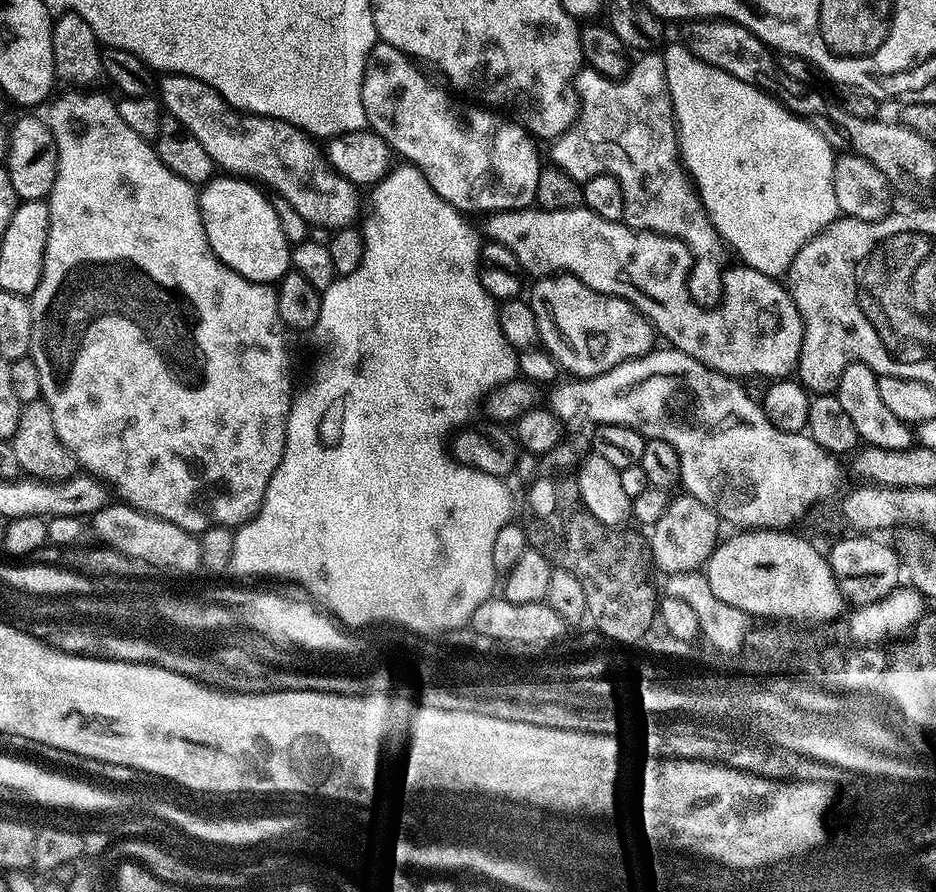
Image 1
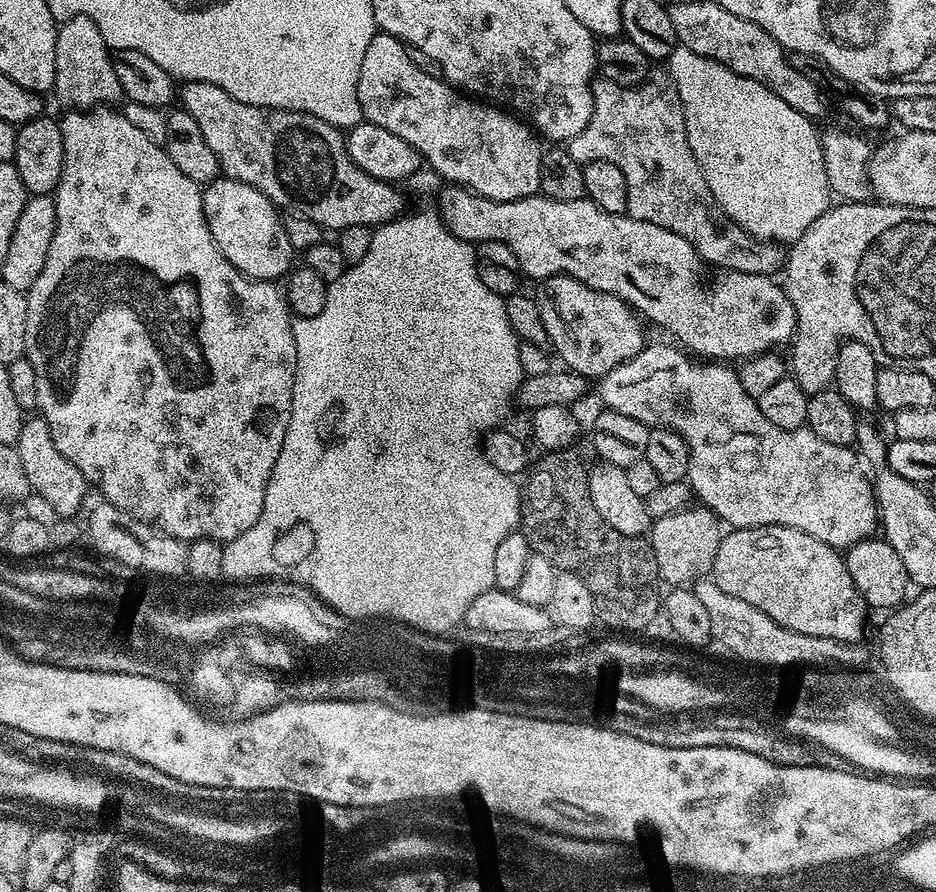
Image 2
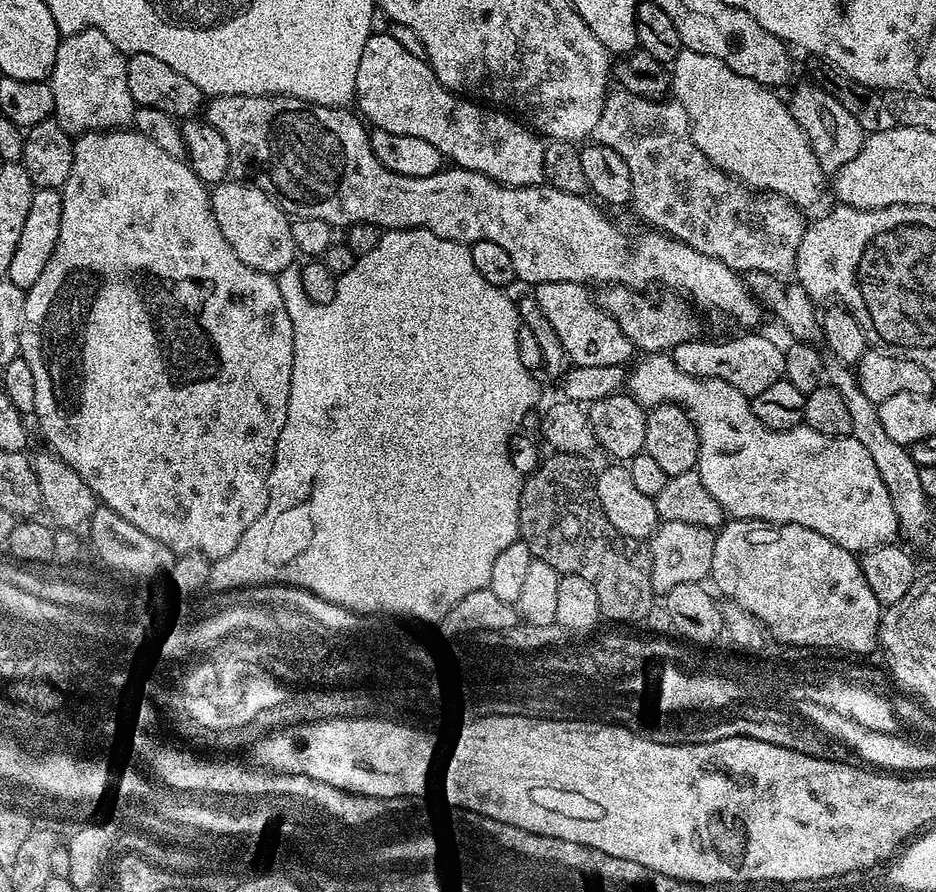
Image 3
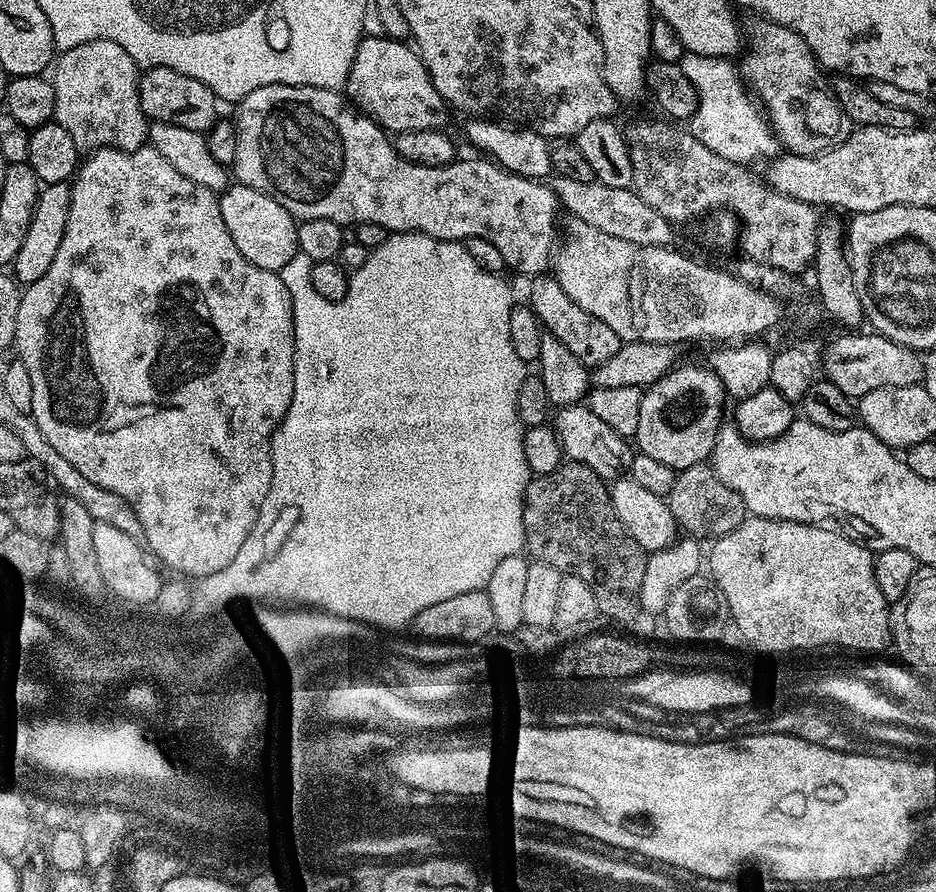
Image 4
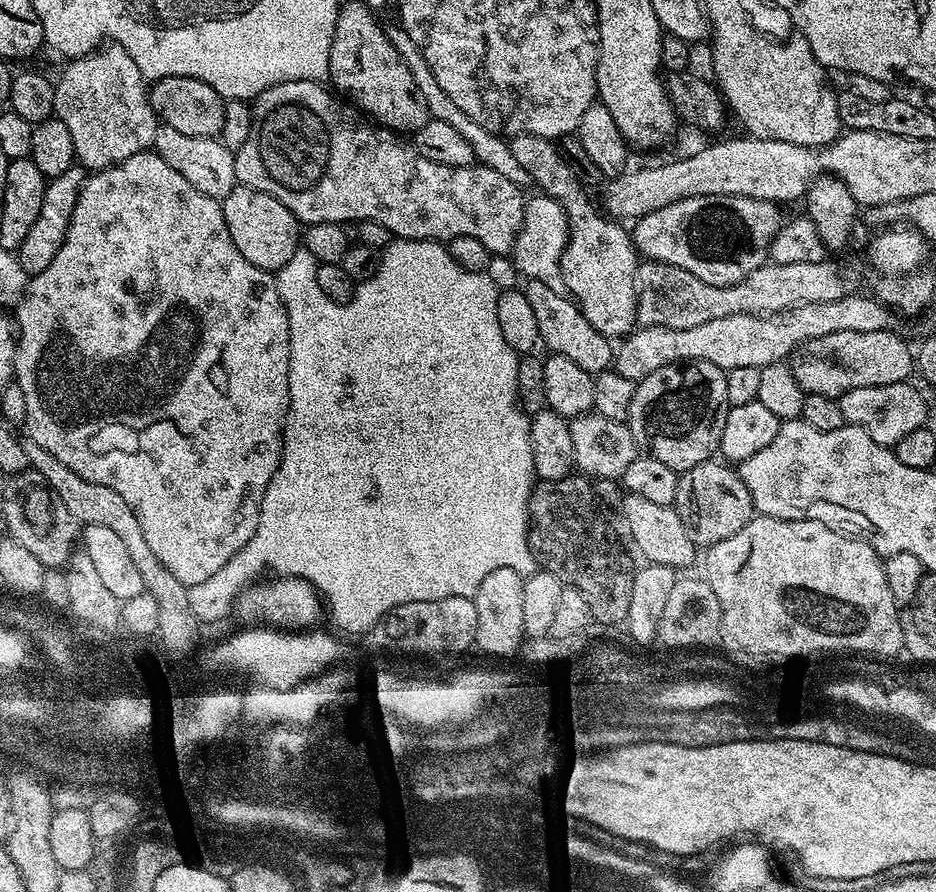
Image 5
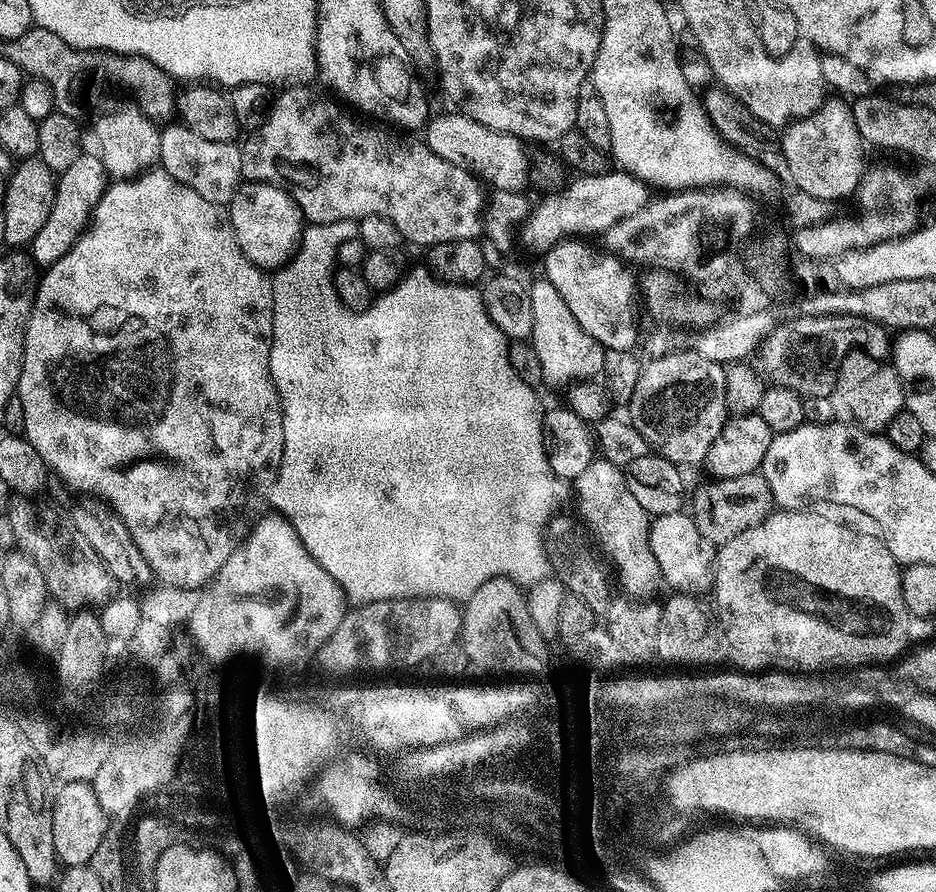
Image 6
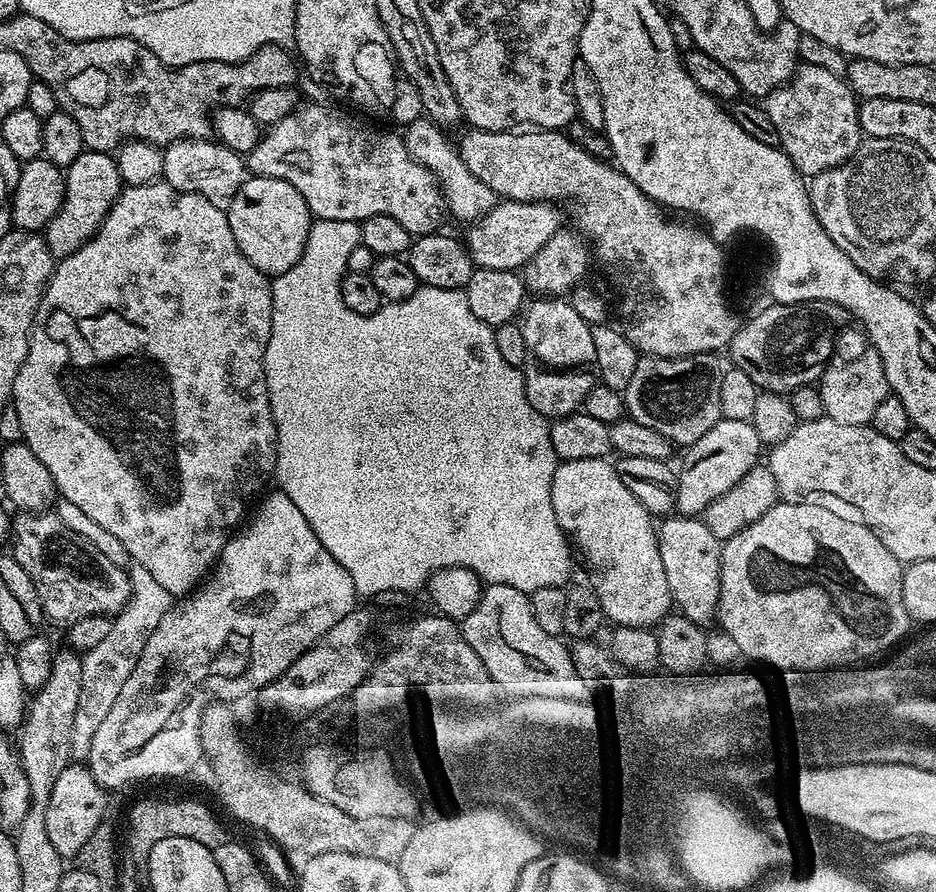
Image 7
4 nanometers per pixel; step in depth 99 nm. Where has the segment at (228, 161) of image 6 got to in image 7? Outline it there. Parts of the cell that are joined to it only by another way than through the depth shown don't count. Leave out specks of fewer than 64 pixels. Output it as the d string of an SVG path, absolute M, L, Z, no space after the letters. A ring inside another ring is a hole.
M211 139L177 140L163 149L164 175L163 183L176 188L180 192L193 192L210 202L214 206L227 209L244 185L246 179L246 160L243 155L230 150L225 144L213 142Z

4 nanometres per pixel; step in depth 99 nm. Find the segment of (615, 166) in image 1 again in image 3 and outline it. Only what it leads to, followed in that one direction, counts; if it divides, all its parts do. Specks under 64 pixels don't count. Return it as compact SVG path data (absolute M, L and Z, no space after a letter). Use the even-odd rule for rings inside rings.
M623 90L609 91L604 100L602 118L598 118L598 126L594 126L591 139L597 144L618 150L618 154L622 154L622 162L630 166L631 207L636 208L637 214L648 223L645 225L683 244L689 244L704 256L722 261L737 274L752 271L785 274L795 269L798 246L802 246L802 234L806 227L806 219L800 213L803 211L785 196L753 190L741 184L735 176L714 166L692 141L692 127L679 100L648 100Z

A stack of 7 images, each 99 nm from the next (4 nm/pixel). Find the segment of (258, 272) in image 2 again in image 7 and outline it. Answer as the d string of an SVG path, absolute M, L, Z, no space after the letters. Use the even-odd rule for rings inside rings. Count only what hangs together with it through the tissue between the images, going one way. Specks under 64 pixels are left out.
M249 175L226 211L238 250L242 250L242 254L246 254L252 265L265 276L278 277L302 258L314 217L306 206L306 198L302 198L290 182L282 182L282 178Z

